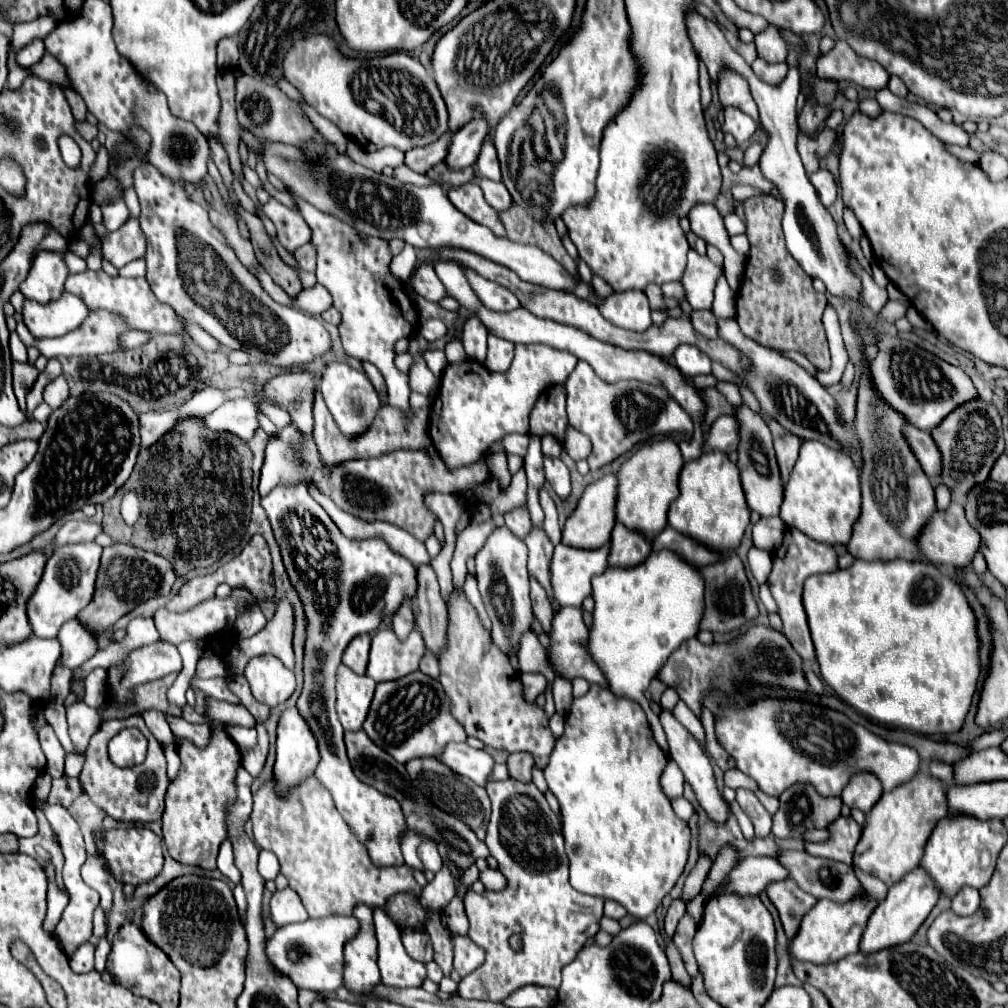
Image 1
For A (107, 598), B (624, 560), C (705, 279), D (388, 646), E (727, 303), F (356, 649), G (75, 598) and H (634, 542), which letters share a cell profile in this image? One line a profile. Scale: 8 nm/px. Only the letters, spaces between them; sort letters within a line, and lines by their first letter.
A
B H
C
D
E
F
G

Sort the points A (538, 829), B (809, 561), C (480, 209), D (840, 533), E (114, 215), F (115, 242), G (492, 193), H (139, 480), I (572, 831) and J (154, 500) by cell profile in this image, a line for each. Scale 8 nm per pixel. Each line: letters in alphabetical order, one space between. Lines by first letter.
A
B
C
D
E
F
G
H J
I

